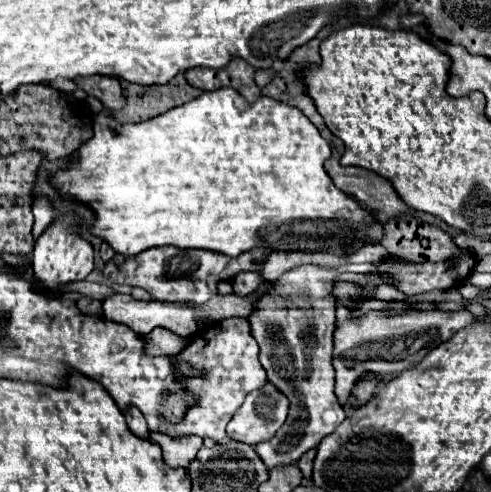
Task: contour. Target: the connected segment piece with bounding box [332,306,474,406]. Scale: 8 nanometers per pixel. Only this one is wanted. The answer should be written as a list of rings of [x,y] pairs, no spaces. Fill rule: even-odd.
[[[338,306],[336,330],[334,330],[334,356],[332,366],[336,370],[336,396],[344,406],[354,382],[362,374],[400,374],[422,360],[432,348],[446,342],[454,332],[474,320],[466,310],[458,312],[402,312],[402,316],[382,316],[382,310],[372,310],[366,316],[352,318],[350,308]]]

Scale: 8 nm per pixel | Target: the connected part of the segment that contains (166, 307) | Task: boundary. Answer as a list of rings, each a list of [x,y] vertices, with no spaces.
[[[112,294],[112,296],[106,296],[104,298],[102,310],[104,310],[104,316],[106,318],[126,324],[130,330],[138,332],[140,336],[148,334],[150,328],[156,328],[156,326],[168,328],[168,330],[172,330],[174,334],[178,334],[182,338],[190,338],[190,336],[194,336],[198,332],[198,324],[196,324],[196,320],[192,320],[192,310],[186,308],[186,306],[182,306],[182,304],[178,306],[178,302],[134,300],[130,294]]]

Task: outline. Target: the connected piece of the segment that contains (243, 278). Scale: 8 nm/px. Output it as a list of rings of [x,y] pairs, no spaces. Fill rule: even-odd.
[[[242,272],[238,274],[238,278],[232,282],[234,286],[234,292],[240,294],[240,296],[246,296],[250,292],[254,292],[262,282],[262,276],[258,272]]]

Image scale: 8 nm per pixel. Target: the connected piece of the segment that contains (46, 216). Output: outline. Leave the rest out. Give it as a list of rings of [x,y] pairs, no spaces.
[[[42,196],[34,201],[32,213],[34,215],[32,234],[34,241],[36,241],[40,234],[42,234],[46,227],[52,222],[55,210],[47,198]]]

